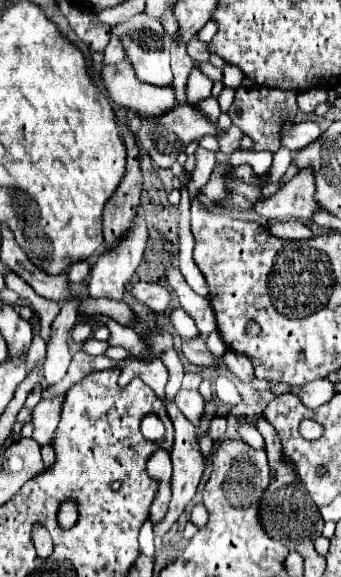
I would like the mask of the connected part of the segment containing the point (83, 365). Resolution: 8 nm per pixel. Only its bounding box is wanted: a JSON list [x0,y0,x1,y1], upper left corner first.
[42,350,112,398]

